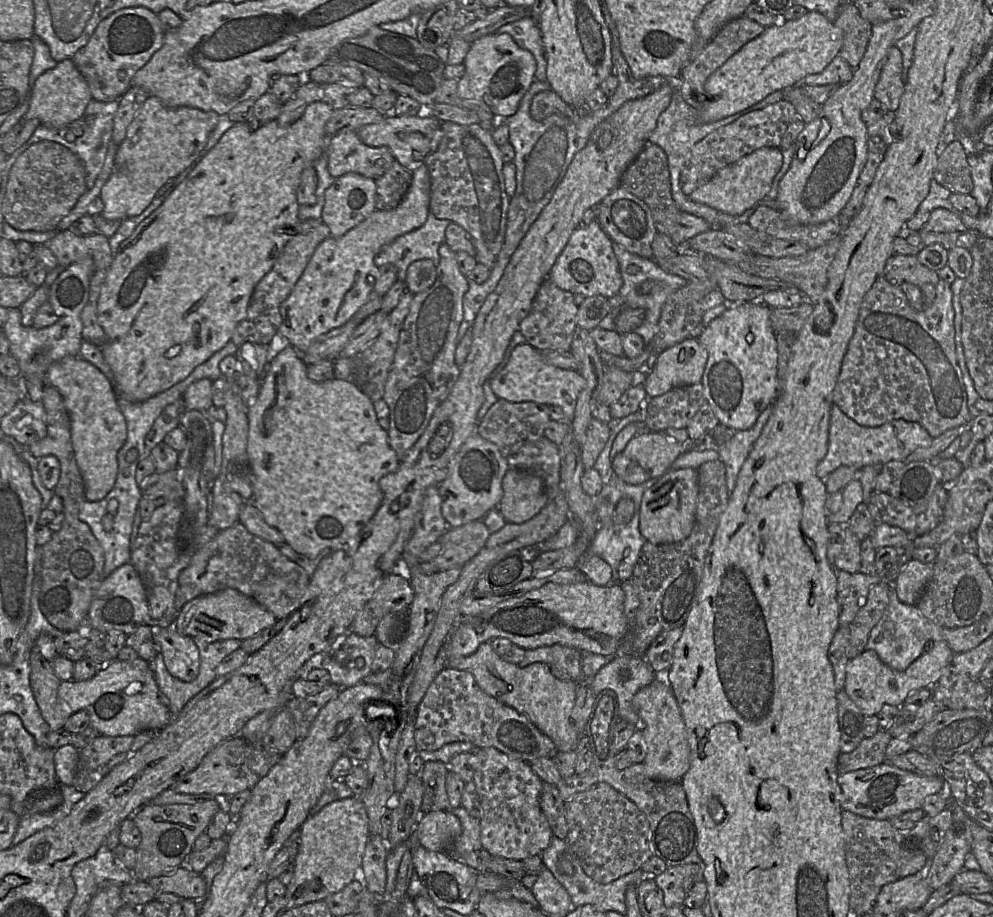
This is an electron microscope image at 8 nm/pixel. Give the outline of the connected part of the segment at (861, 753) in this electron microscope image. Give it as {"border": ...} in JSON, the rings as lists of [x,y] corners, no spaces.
{"border":[[[879,729],[872,737],[864,738],[853,751],[840,753],[837,761],[838,774],[882,764],[892,738],[886,730]]]}

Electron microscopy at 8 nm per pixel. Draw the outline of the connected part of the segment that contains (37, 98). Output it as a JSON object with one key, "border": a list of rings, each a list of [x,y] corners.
{"border":[[[65,59],[36,79],[24,119],[36,118],[40,121],[40,125],[59,129],[79,119],[92,99],[89,86],[83,75],[76,68],[72,59]]]}

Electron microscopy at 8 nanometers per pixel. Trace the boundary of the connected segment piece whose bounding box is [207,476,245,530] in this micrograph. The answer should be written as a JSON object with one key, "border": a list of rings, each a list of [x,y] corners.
{"border":[[[219,476],[214,480],[212,493],[213,505],[207,523],[219,530],[238,523],[240,509],[245,502],[244,498],[227,487]]]}

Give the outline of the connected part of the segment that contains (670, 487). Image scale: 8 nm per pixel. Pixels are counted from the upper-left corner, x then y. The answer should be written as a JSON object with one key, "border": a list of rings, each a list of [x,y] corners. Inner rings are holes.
{"border":[[[693,468],[670,469],[642,497],[639,530],[652,544],[676,543],[687,538],[694,526],[698,498],[698,474]]]}

